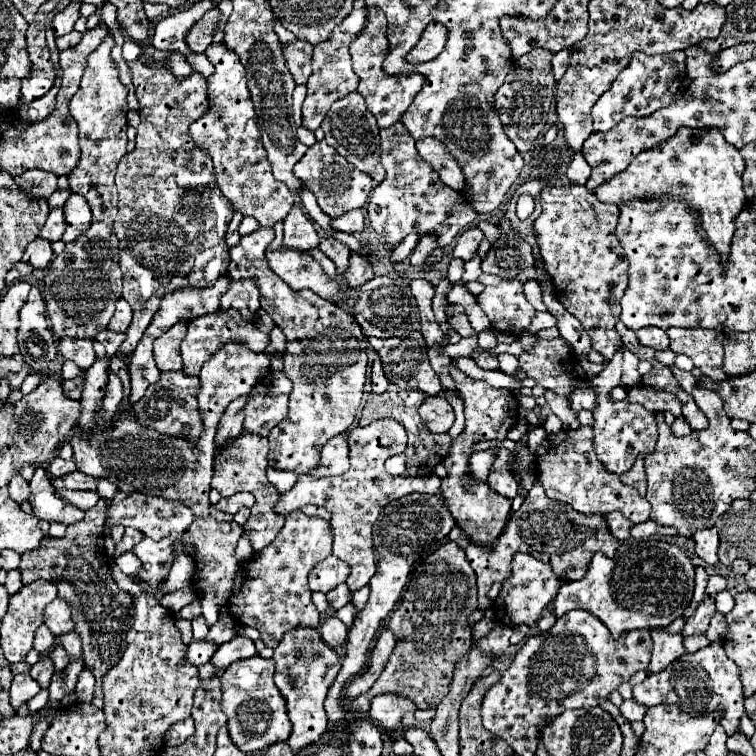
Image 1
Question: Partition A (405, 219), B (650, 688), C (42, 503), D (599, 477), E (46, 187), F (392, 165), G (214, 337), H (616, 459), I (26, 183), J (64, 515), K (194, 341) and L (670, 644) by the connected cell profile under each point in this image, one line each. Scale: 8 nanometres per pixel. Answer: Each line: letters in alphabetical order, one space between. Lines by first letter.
A F
B
C J
D
E I
G K
H
L

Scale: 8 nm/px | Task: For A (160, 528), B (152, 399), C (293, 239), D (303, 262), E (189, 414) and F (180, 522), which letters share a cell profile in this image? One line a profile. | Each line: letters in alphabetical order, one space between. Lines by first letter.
A F
B E
C
D

